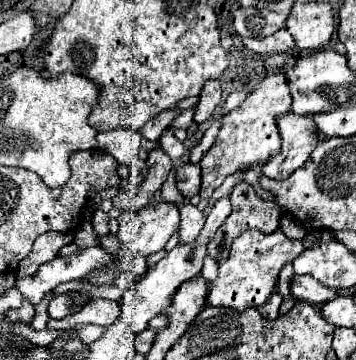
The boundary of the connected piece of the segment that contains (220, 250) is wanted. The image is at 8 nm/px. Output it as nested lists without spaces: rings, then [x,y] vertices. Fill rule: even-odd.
[[[239,183],[229,199],[233,211],[207,245],[209,257],[213,257],[217,263],[221,263],[229,255],[233,239],[237,239],[241,233],[249,229],[275,231],[281,219],[281,209],[277,207],[277,203],[257,195],[257,191],[249,183]]]

